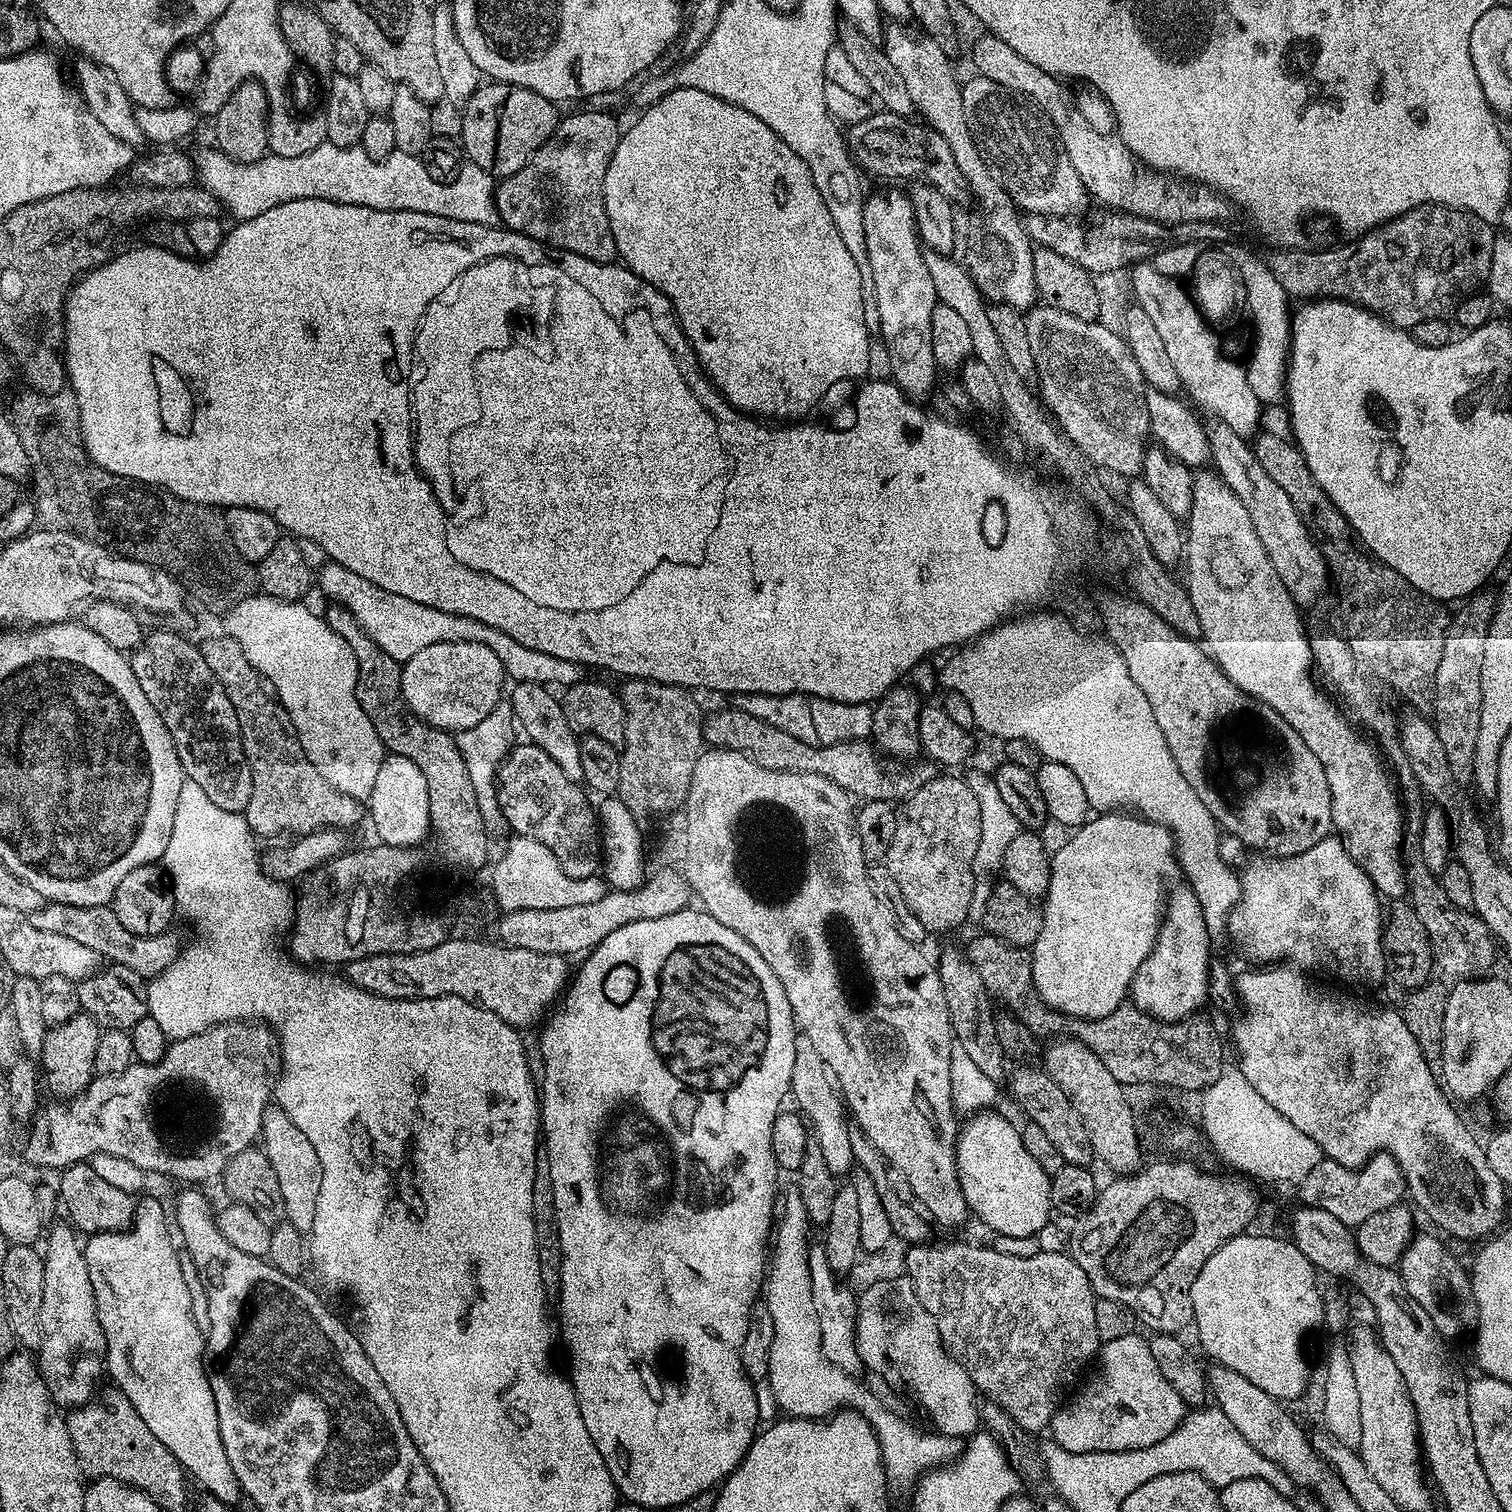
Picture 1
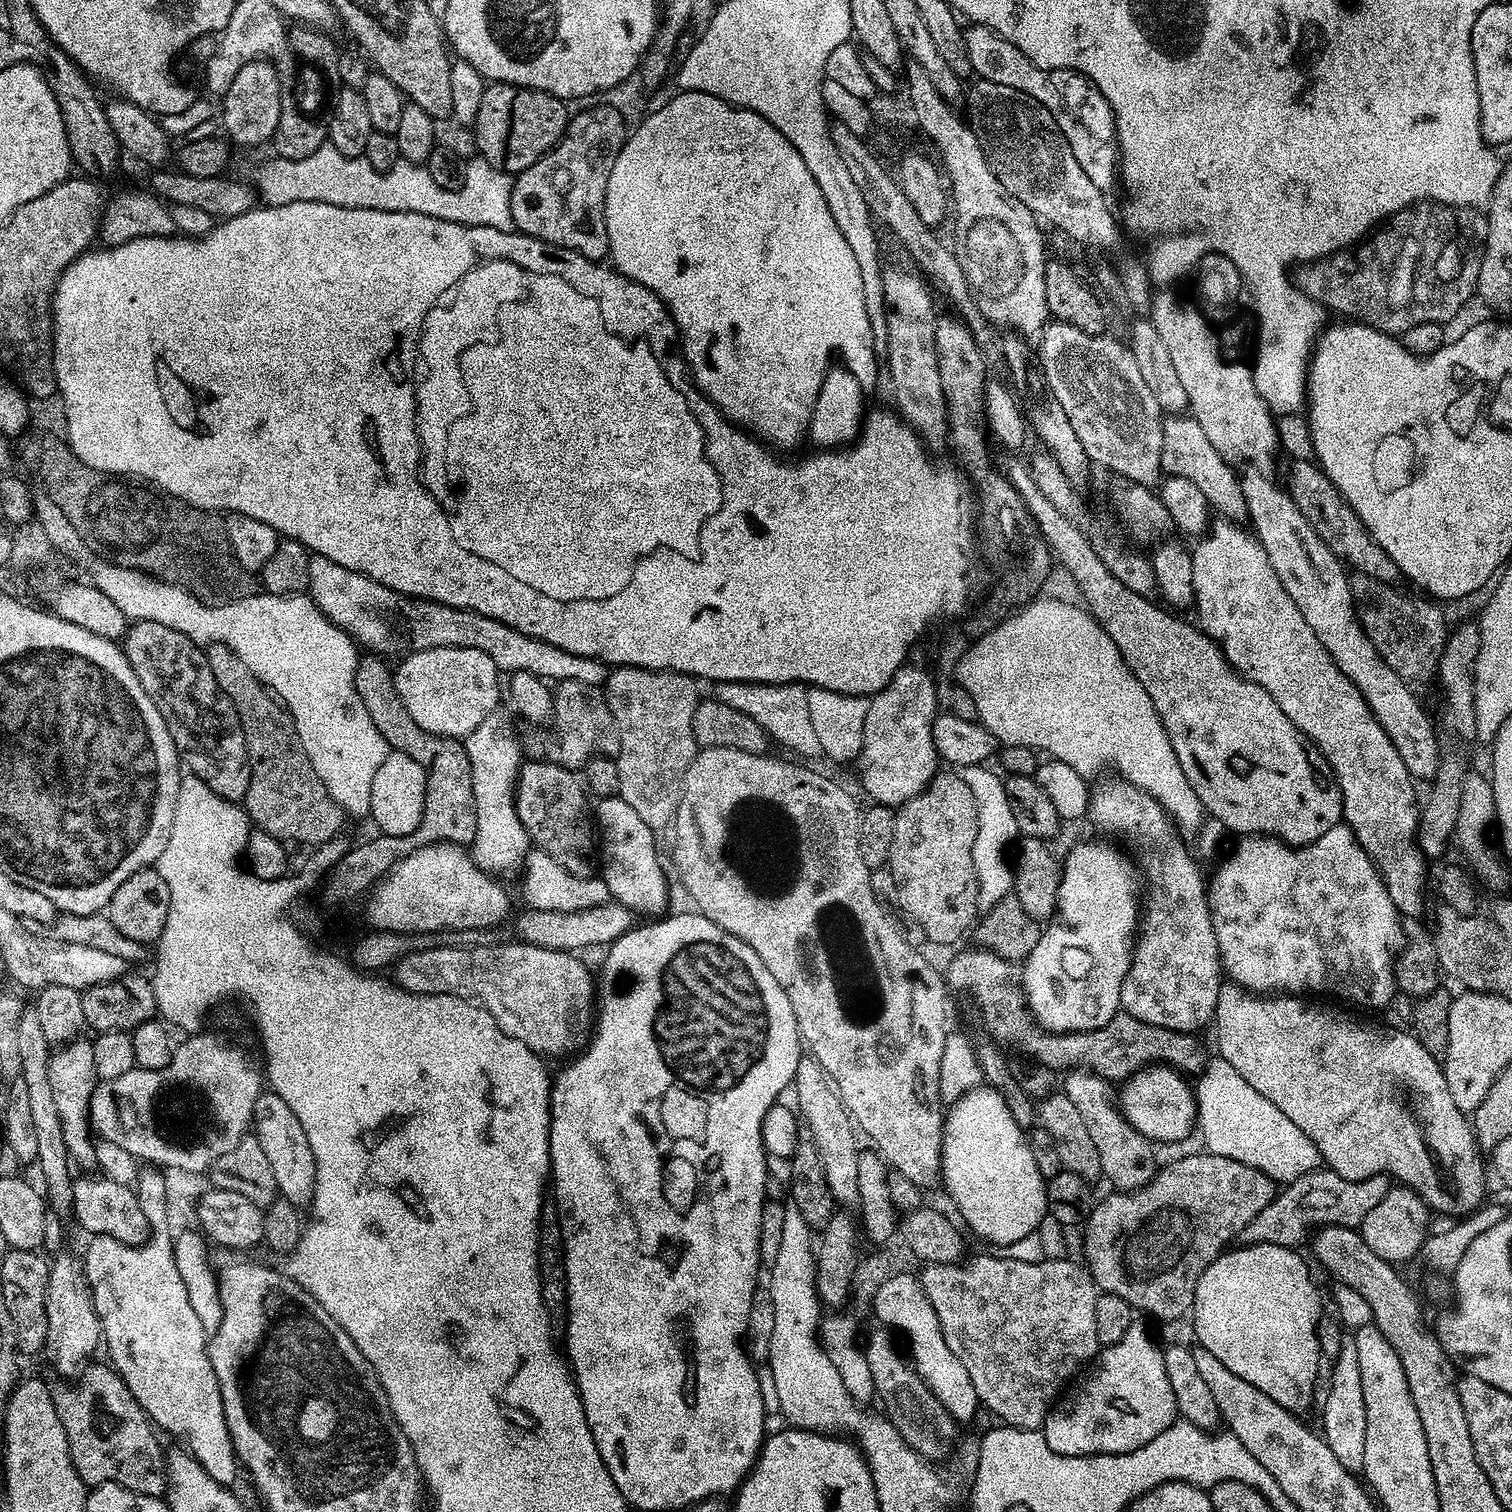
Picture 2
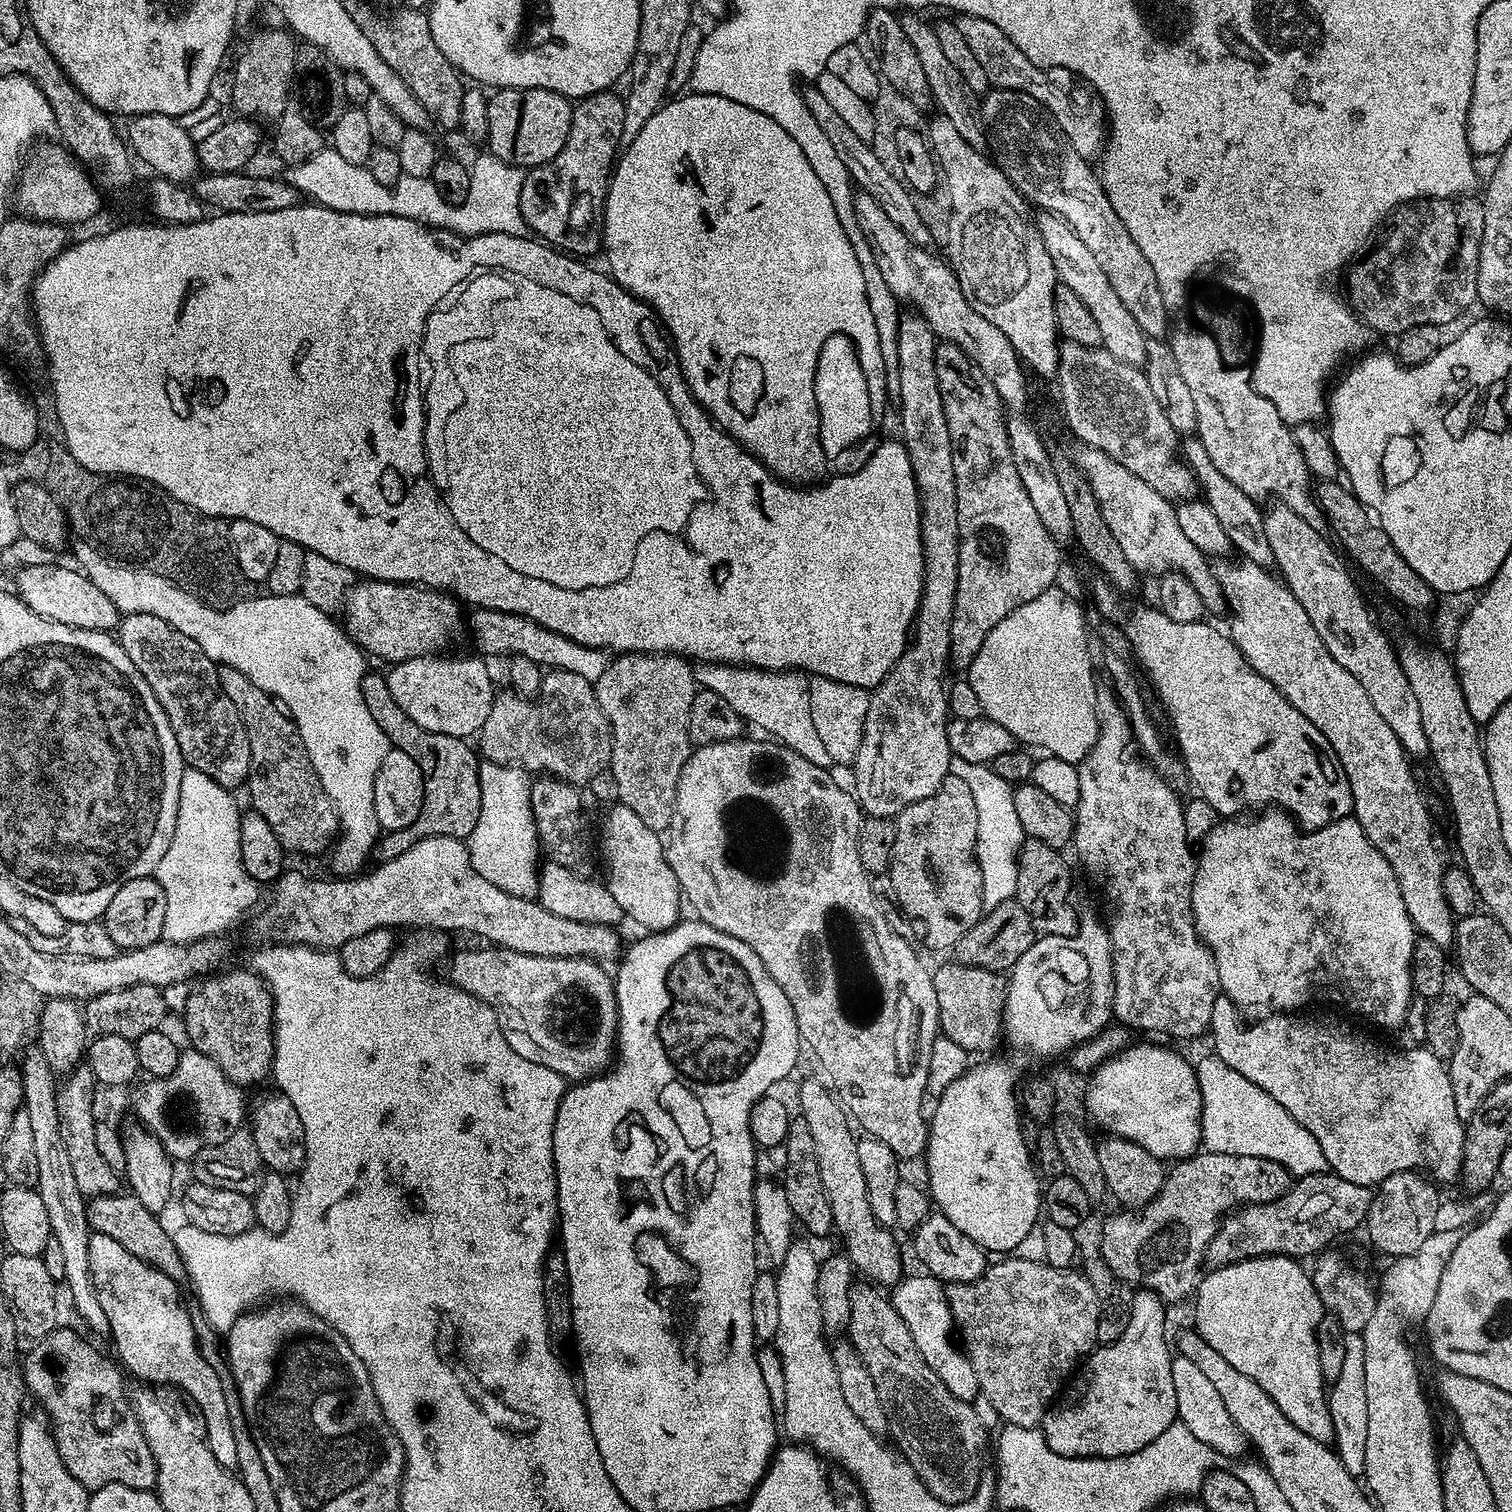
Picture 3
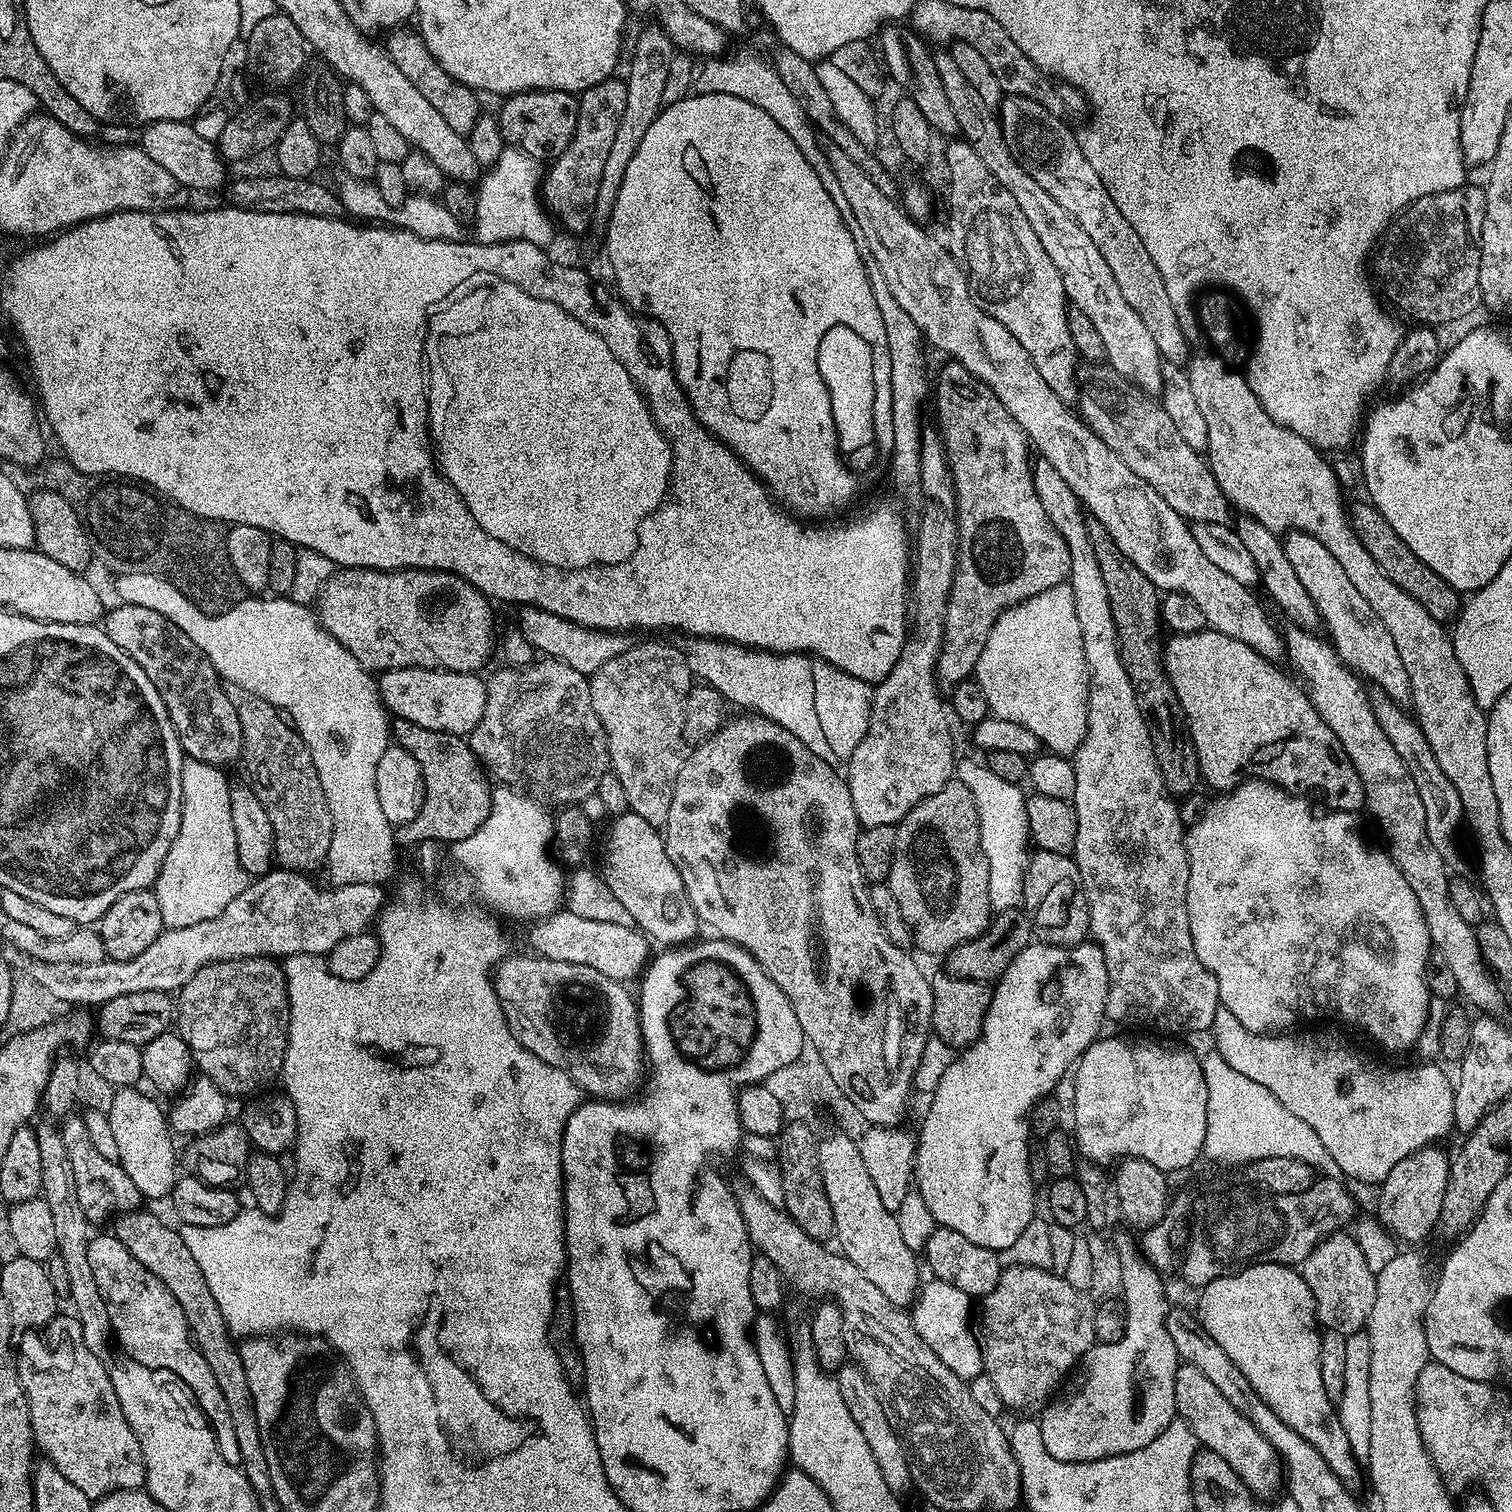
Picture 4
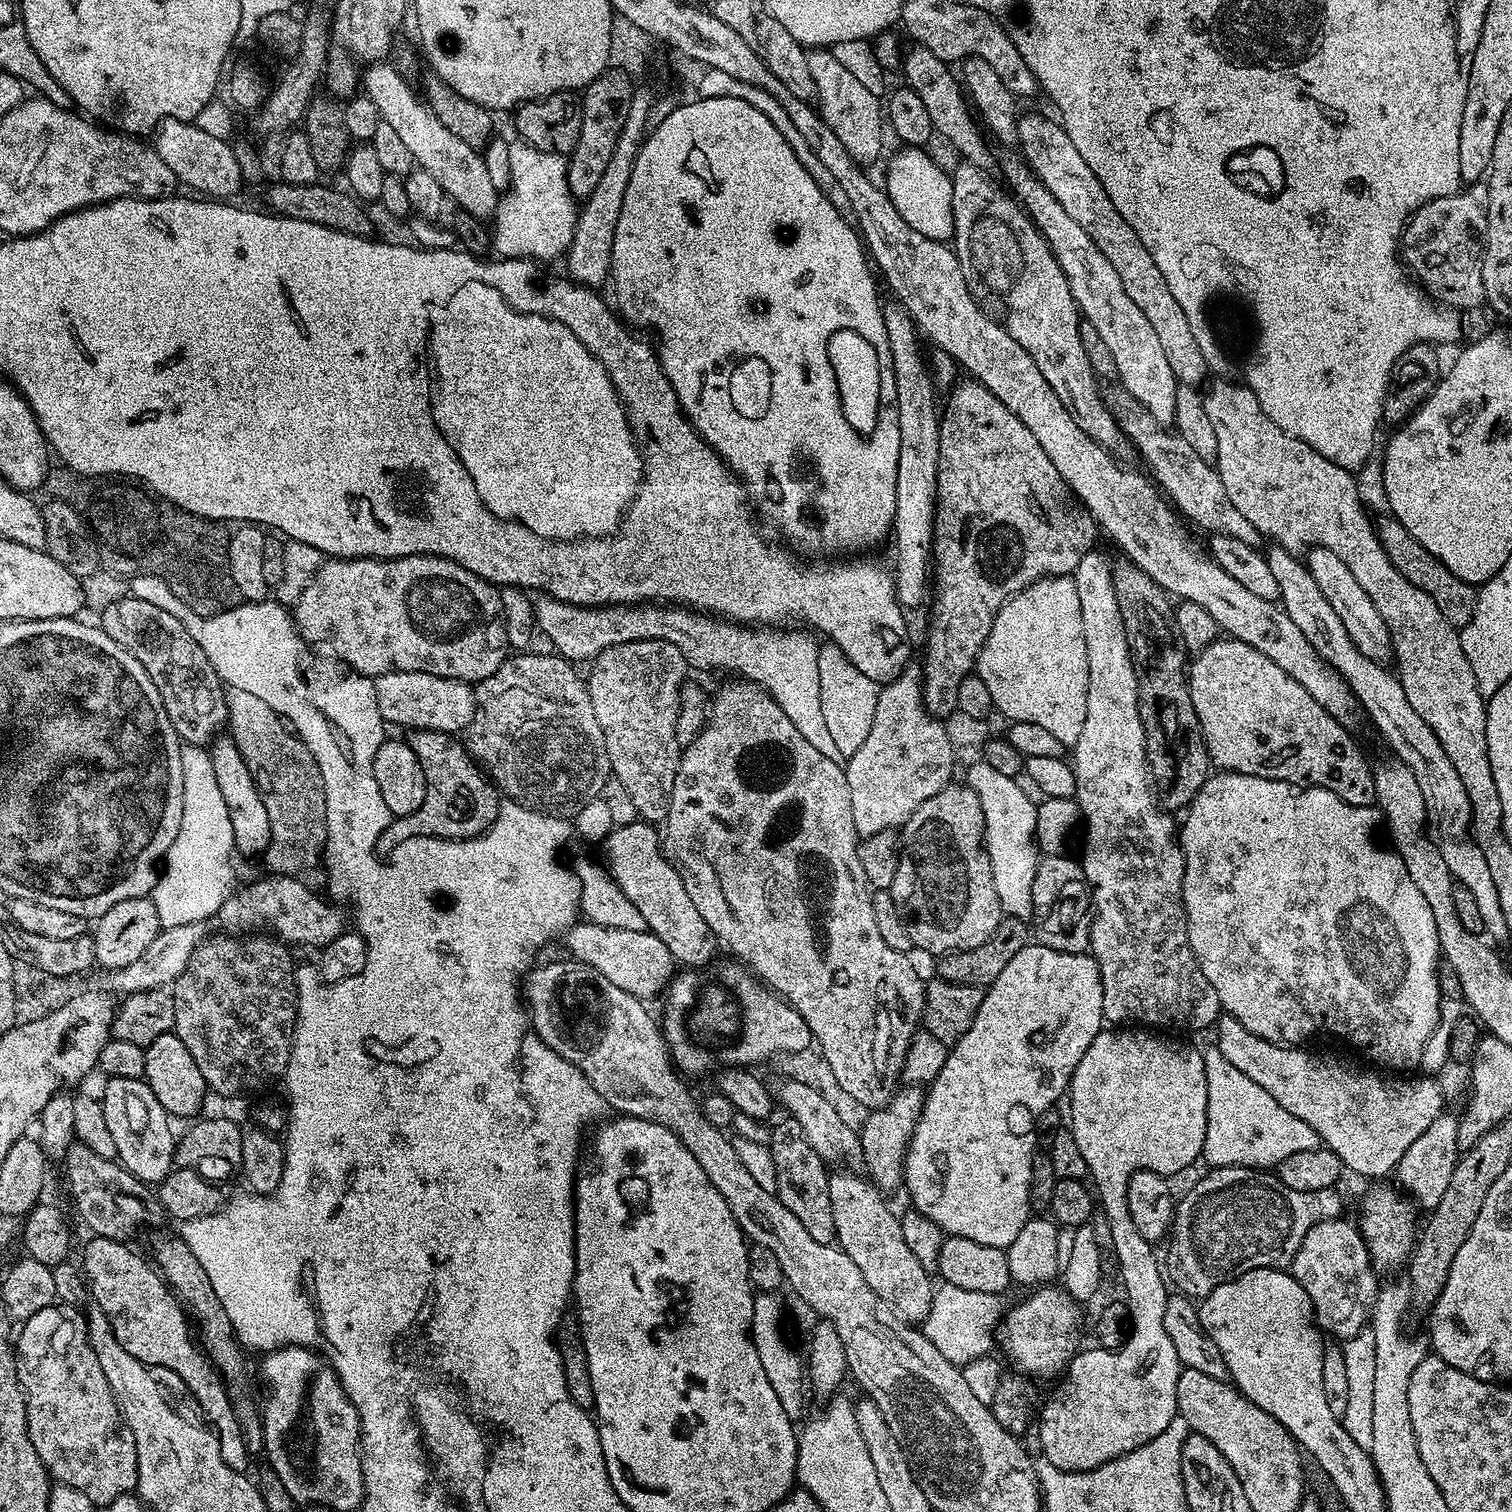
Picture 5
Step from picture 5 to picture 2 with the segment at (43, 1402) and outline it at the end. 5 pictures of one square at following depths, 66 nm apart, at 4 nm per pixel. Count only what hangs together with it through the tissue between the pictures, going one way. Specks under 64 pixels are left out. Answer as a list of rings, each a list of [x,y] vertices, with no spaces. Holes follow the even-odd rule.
[[[89,1363],[79,1379],[52,1393],[58,1418],[68,1435],[74,1470],[88,1486],[121,1484],[138,1494],[163,1497],[168,1487],[168,1469],[165,1449],[160,1449],[161,1437],[116,1369],[107,1363],[96,1363]]]

